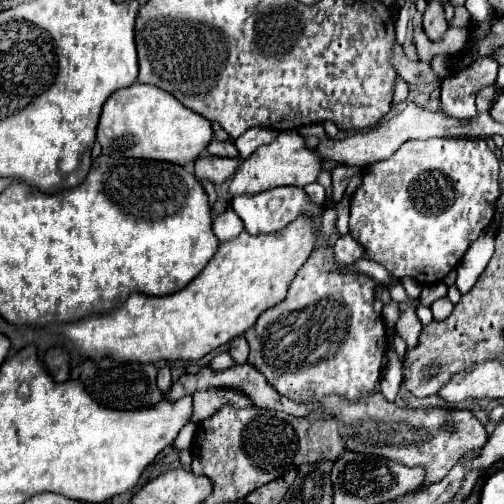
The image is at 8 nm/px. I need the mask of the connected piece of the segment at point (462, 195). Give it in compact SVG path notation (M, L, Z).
M428 138L428 140L410 140L408 144L402 144L396 150L396 154L390 156L388 160L376 162L376 164L372 164L372 166L366 168L362 184L354 192L352 200L350 200L350 236L364 248L364 256L366 258L370 258L374 262L380 262L396 278L410 276L410 278L418 280L418 284L430 286L434 282L440 282L450 270L454 270L458 266L458 262L462 260L462 256L468 250L470 242L476 240L476 236L490 224L490 220L494 216L494 202L496 202L498 196L500 196L498 158L496 158L494 152L490 152L490 148L486 146L486 140L482 140L482 138Z

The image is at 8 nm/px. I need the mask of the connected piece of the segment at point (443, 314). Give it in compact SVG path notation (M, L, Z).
M440 298L440 300L436 300L432 306L432 314L434 314L434 320L446 320L448 316L450 316L450 312L452 312L452 302L448 300L448 298Z

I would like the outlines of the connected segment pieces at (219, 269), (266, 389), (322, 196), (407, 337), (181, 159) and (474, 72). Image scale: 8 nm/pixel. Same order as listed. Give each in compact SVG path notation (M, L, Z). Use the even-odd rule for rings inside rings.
M300 216L288 228L282 228L276 234L258 234L252 236L242 232L238 238L230 242L222 242L214 258L206 264L206 268L180 292L168 296L146 296L146 294L130 294L124 306L104 312L92 314L78 322L70 322L62 326L64 340L72 342L82 358L92 362L100 362L104 356L122 362L158 362L158 360L200 360L204 354L216 350L218 346L230 342L232 338L244 334L254 326L258 316L276 306L288 290L292 276L298 268L308 260L316 242L316 226L314 220Z
M244 364L244 366L232 366L232 368L228 368L228 370L224 370L224 372L214 372L212 368L202 368L198 374L184 374L184 376L180 376L180 380L176 382L176 384L172 384L172 388L168 390L168 402L176 402L176 400L180 400L182 396L186 396L186 394L194 394L194 392L198 392L198 390L210 390L210 388L228 388L228 390L238 390L238 392L242 392L242 394L246 394L250 400L252 400L252 404L254 406L258 406L258 408L268 408L268 410L284 410L284 412L288 412L288 414L292 414L292 416L306 416L308 414L308 410L312 408L310 404L306 406L306 404L296 404L296 402L292 402L292 400L288 400L288 398L284 398L284 396L278 396L276 394L276 390L264 380L264 376L260 374L260 372L256 372L256 368L252 368L250 364Z
M318 182L304 186L304 192L306 192L316 204L324 204L324 200L326 200L326 190L324 190Z
M402 304L402 314L400 314L400 320L396 322L394 326L394 332L406 342L408 350L412 350L416 344L418 344L418 334L422 330L422 324L416 316L416 308L410 306L410 304Z
M134 82L130 88L122 88L106 100L96 140L102 146L102 154L108 156L164 160L182 166L206 152L212 140L212 124L182 106L172 94L156 86Z
M480 56L474 58L470 66L444 78L440 94L442 112L446 116L454 116L460 120L476 116L478 112L474 106L474 98L480 88L496 82L496 72L498 62L492 56Z

